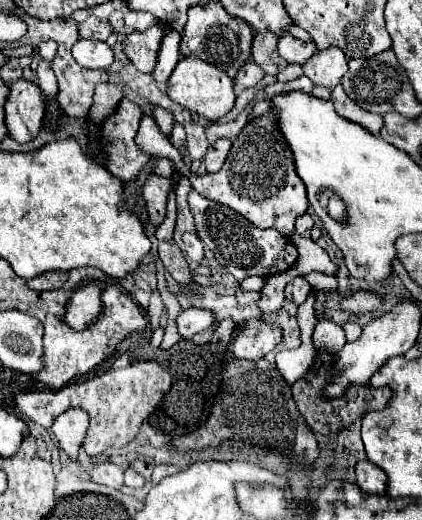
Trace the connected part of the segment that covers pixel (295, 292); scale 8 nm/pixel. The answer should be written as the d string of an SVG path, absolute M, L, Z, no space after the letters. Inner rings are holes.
M297 276L295 280L291 280L287 286L285 286L285 296L289 302L295 302L295 304L303 304L309 296L309 282L305 280L305 276Z

